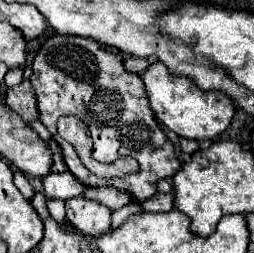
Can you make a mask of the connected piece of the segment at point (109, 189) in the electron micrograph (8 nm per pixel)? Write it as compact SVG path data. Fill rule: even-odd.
M114 186L88 188L84 192L84 196L92 198L92 200L98 200L98 202L104 202L110 210L118 210L118 208L122 208L122 206L126 206L130 202L130 194L126 194L124 190L114 188Z

